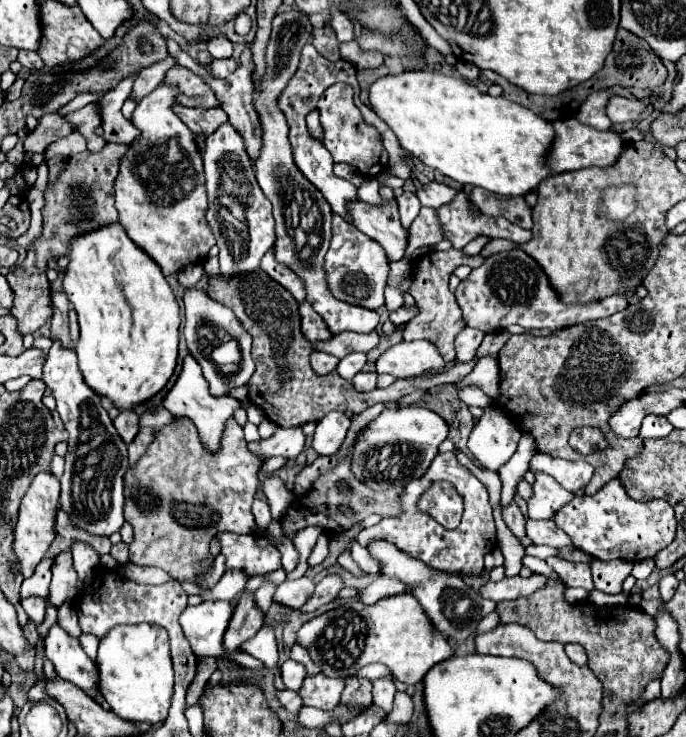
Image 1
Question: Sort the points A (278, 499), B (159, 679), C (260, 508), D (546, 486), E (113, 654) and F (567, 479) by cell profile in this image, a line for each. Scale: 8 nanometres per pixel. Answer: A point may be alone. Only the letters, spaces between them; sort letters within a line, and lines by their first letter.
A
B E
C
D
F

